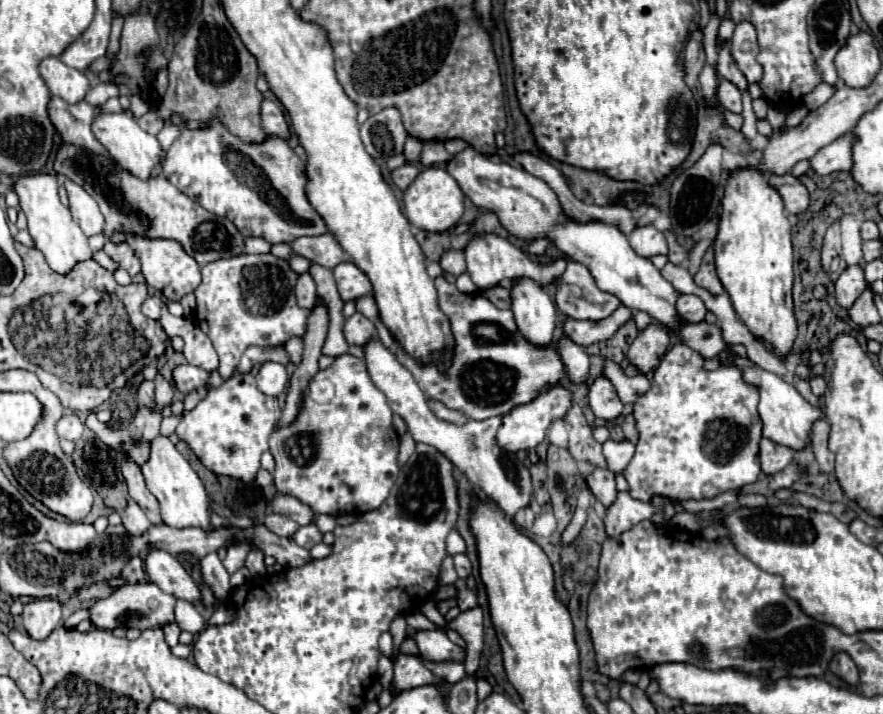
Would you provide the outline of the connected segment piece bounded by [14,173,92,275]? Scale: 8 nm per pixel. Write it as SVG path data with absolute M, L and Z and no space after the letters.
M36 173L36 175L20 177L16 181L14 191L20 197L20 209L28 217L28 233L30 233L36 249L40 249L44 253L48 265L56 273L60 273L60 275L70 273L80 261L92 259L92 249L88 245L88 237L74 223L74 219L70 217L68 207L64 207L60 203L60 197L58 197L58 179L54 175Z

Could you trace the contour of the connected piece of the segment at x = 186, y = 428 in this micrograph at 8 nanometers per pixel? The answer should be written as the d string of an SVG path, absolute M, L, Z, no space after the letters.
M188 363L174 367L174 371L172 371L174 385L184 395L188 395L190 391L194 391L198 387L208 389L206 397L192 411L182 413L182 419L180 419L180 423L176 427L176 435L178 435L180 441L184 441L196 453L198 459L202 459L202 465L208 467L212 473L226 475L226 477L232 477L232 479L238 479L238 481L254 481L256 473L260 469L260 457L268 449L268 437L270 437L274 425L280 419L278 397L268 397L262 391L258 391L256 381L254 381L254 377L250 373L234 375L234 377L226 379L220 387L208 385L208 377L210 377L210 373L204 371L202 367L194 367L194 365L188 365Z

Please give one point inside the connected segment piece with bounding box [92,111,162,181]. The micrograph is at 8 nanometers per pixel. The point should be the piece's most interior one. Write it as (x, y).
(133, 149)

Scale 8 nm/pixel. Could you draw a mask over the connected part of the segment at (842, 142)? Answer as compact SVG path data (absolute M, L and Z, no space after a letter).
M842 135L830 145L822 147L812 159L810 165L818 175L830 175L832 171L850 171L852 169L852 145L854 135Z

